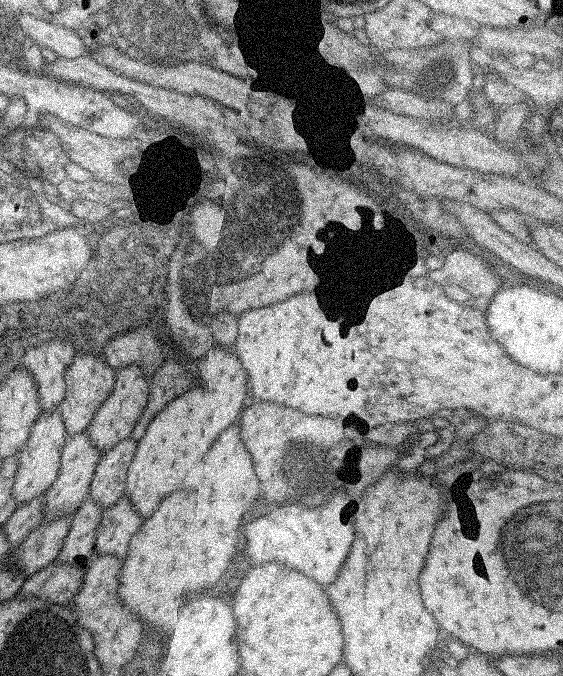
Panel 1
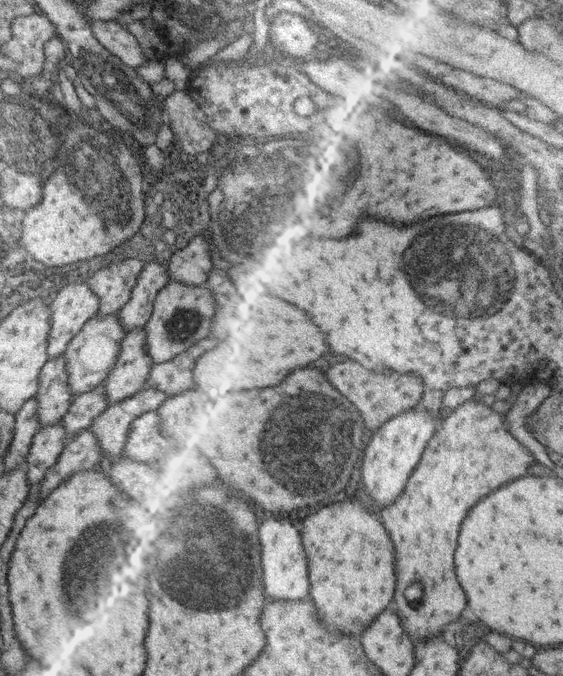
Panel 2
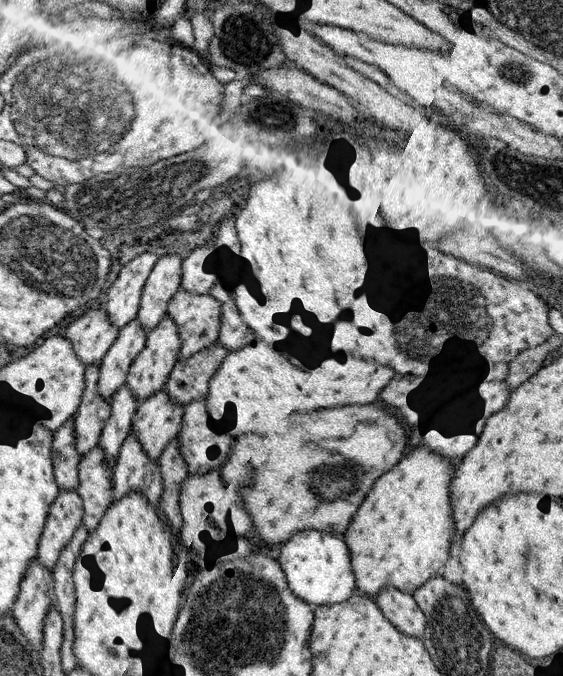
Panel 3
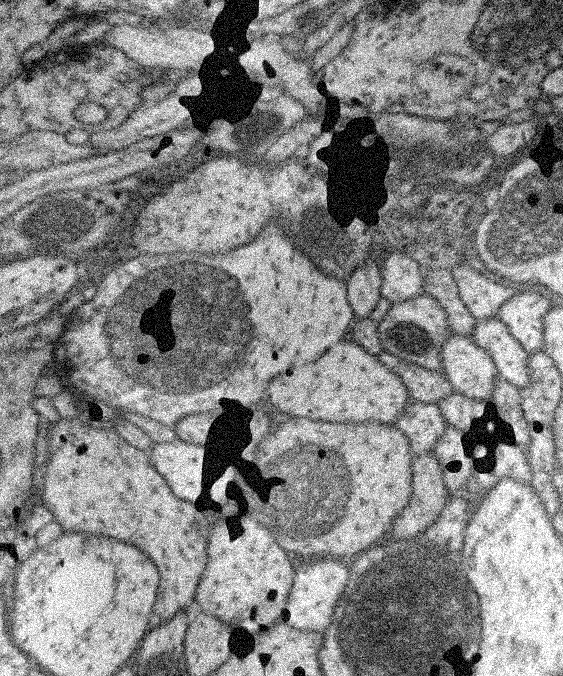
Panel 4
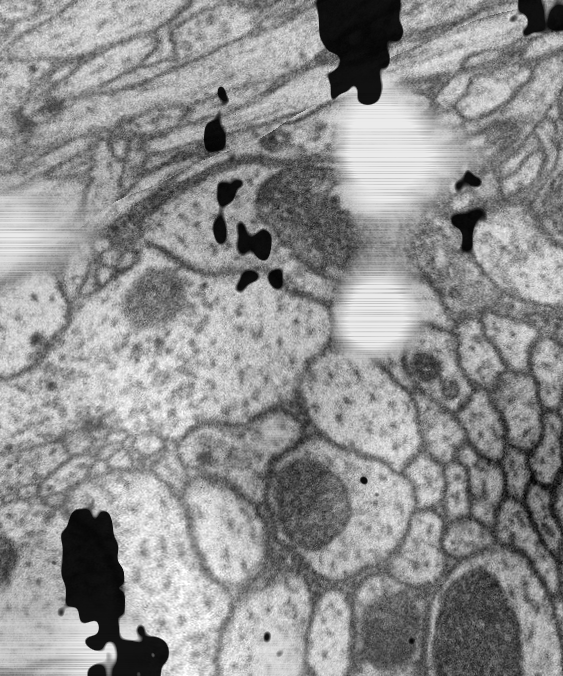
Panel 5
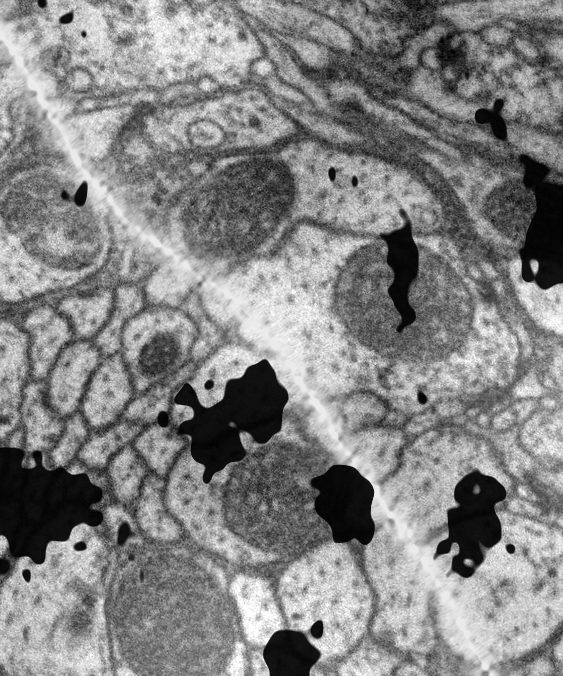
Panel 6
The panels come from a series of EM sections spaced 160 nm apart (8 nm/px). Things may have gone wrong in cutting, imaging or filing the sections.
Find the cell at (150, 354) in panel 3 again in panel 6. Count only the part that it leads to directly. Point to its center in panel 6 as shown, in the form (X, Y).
(110, 388)

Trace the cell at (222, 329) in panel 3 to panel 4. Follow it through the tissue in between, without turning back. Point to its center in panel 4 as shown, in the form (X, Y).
(364, 331)

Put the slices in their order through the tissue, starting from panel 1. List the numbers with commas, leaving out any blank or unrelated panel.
1, 5, 2, 6, 4, 3

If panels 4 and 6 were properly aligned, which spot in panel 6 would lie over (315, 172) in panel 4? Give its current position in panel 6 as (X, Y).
(259, 143)

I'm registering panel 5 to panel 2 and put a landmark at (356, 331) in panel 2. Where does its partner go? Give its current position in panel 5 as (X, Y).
(251, 365)

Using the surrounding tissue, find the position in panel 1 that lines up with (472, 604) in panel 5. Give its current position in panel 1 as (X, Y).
(48, 636)

